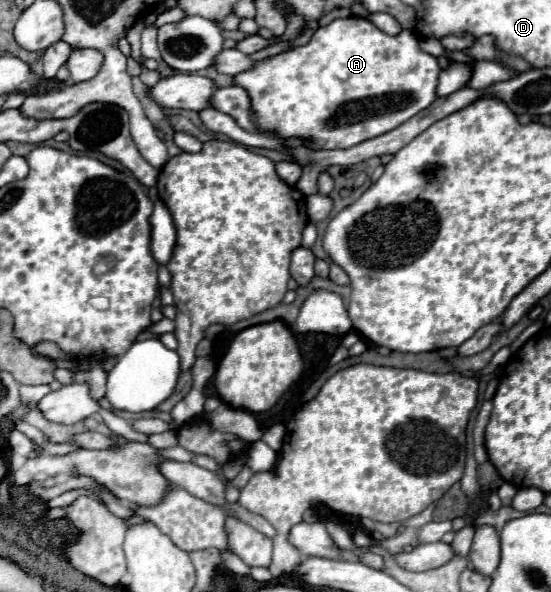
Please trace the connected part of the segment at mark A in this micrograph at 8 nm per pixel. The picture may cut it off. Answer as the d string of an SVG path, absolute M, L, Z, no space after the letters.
M346 17L318 27L308 45L280 53L256 63L256 67L234 77L252 99L252 113L258 127L272 129L280 137L302 137L318 149L342 149L388 133L436 101L438 59L418 47L412 31L388 35L370 19Z

